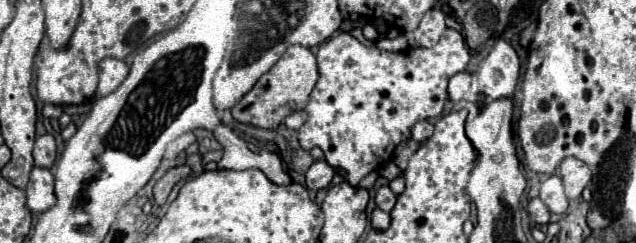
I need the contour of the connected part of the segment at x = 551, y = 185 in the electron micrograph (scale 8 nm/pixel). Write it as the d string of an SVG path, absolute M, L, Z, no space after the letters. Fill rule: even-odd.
M550 175L540 187L540 199L546 203L550 213L564 213L568 209L568 199L564 195L564 185L558 175Z

